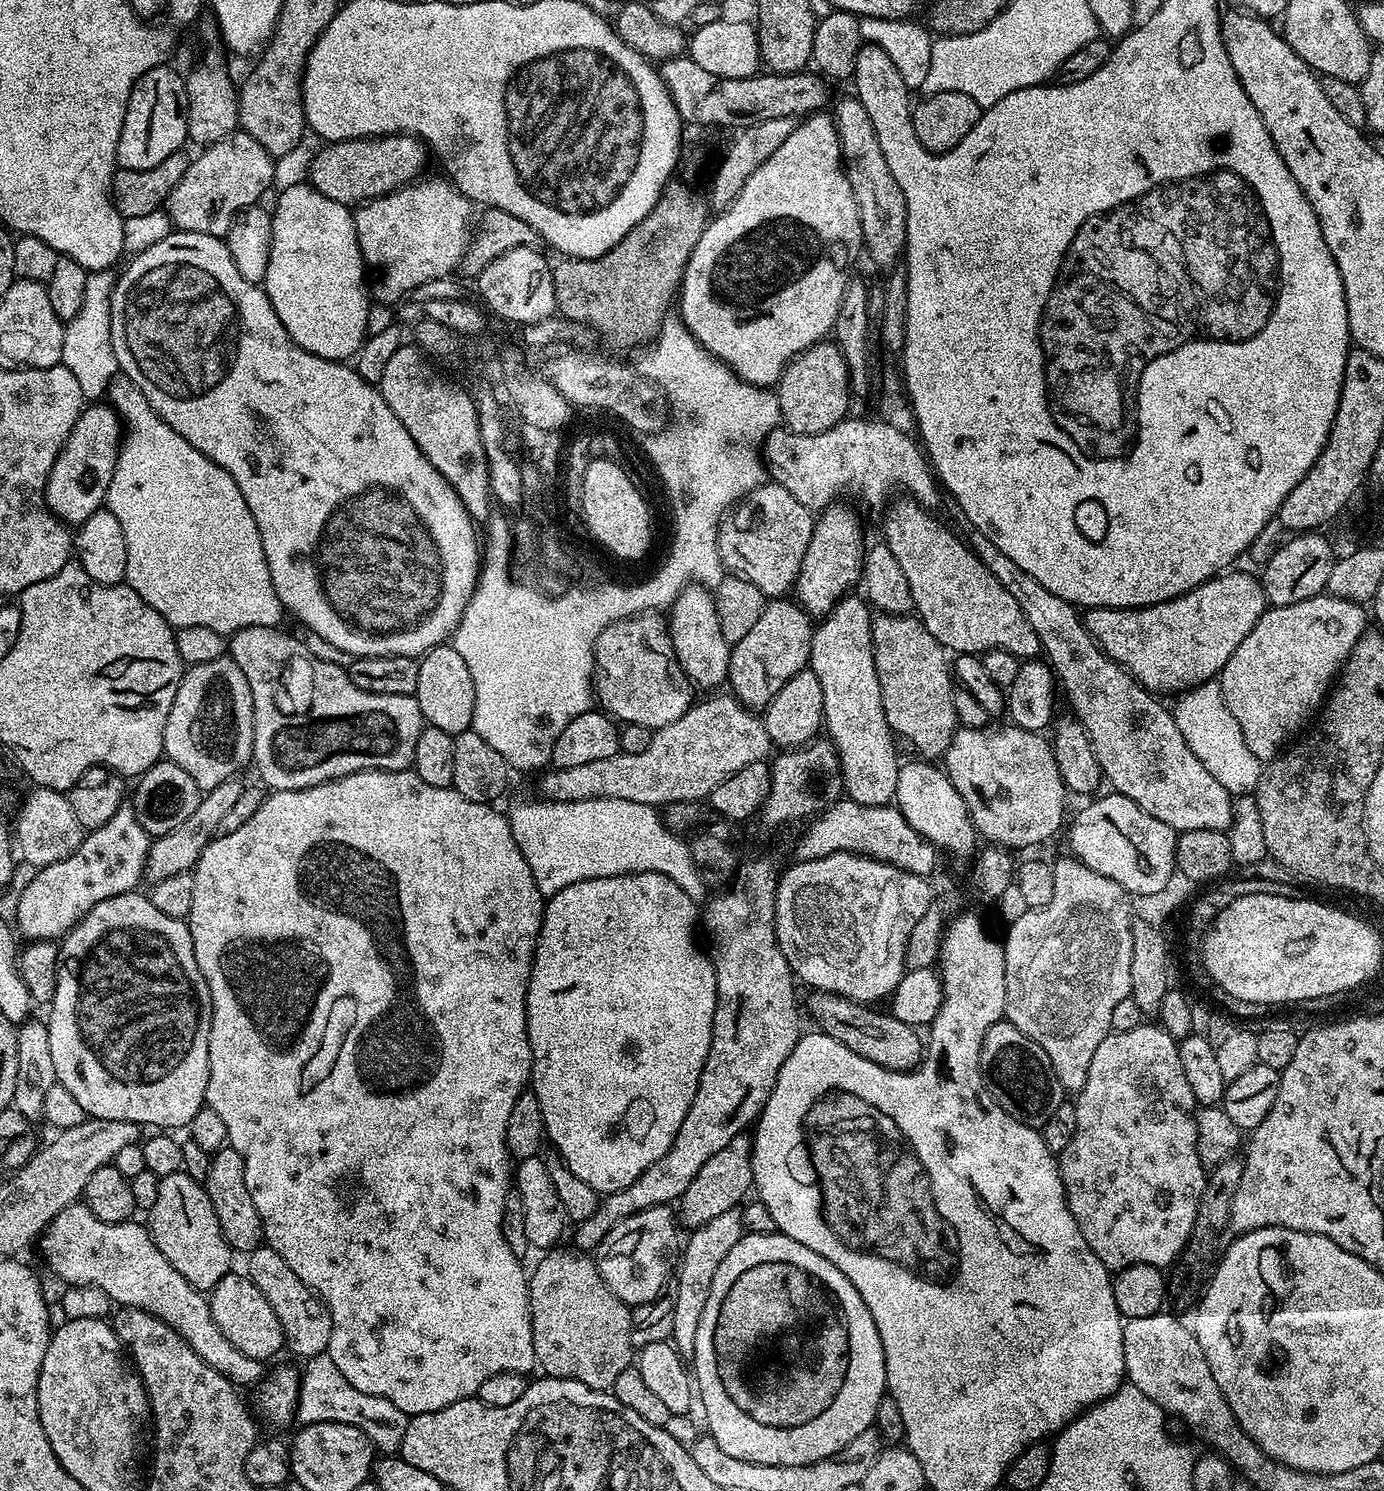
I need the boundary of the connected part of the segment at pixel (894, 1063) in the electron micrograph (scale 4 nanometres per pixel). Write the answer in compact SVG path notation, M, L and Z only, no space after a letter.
M812 990L807 993L808 1012L817 1029L830 1038L842 1042L846 1050L854 1050L862 1058L895 1072L910 1072L920 1063L926 1044L917 1029L906 1022L898 1022L891 1011L879 1012L879 1007L869 1006L859 1000L840 996L837 992Z

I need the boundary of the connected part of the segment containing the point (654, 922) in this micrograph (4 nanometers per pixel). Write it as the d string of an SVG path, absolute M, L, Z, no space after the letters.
M631 872L625 876L611 876L610 878L590 878L582 882L574 882L574 886L566 886L566 890L558 890L558 894L547 897L544 905L544 921L540 927L540 937L536 940L536 953L532 955L532 973L528 979L528 993L526 994L526 1026L528 1027L528 1041L532 1051L532 1075L530 1077L530 1090L538 1098L538 1106L542 1106L542 1118L544 1119L544 1130L547 1143L553 1144L555 1155L562 1157L564 1164L586 1186L594 1186L594 1190L601 1194L626 1190L630 1182L634 1182L646 1169L654 1166L666 1150L674 1142L678 1130L682 1126L682 1118L686 1118L686 1110L690 1110L690 1102L694 1102L694 1094L698 1090L700 1075L704 1072L704 1063L710 1054L710 1042L712 1041L712 1019L716 1013L716 971L712 969L711 959L704 956L696 949L696 944L692 941L692 923L698 920L698 908L686 890L682 890L675 884L669 876L663 876L657 872Z

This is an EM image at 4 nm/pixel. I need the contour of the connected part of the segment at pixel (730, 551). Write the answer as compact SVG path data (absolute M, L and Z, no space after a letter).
M775 482L759 484L753 492L737 500L721 520L718 534L720 560L729 573L739 574L744 579L754 582L754 586L762 590L765 598L783 597L787 593L784 591L787 588L789 591L799 576L806 548L810 545L813 523L813 513L806 506L802 506L802 502L798 502L798 498L790 494L790 490Z

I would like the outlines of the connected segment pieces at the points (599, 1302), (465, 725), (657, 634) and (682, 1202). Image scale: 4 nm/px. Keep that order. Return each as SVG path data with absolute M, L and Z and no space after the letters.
M557 1246L545 1251L541 1255L544 1257L537 1262L536 1269L533 1272L531 1269L528 1276L528 1301L532 1315L536 1362L539 1371L544 1371L541 1373L545 1377L582 1382L582 1386L606 1392L612 1389L618 1374L634 1364L634 1349L630 1342L632 1308L622 1303L610 1290L610 1286L602 1282L602 1274L598 1274L596 1261L591 1255L564 1247Z
M449 643L431 648L419 661L418 686L414 693L425 721L455 736L471 729L475 706L474 682L462 654Z
M655 611L627 616L625 620L609 624L596 635L595 672L592 682L595 703L606 710L607 715L624 724L637 724L653 730L670 726L670 722L678 722L678 718L682 718L682 714L686 714L686 710L694 703L693 685L676 662L676 651L672 648L672 636L668 632L665 617Z
M741 1134L730 1138L718 1154L713 1154L707 1162L702 1165L702 1170L686 1186L686 1190L678 1201L678 1216L690 1230L695 1230L705 1225L711 1218L724 1214L726 1210L739 1207L745 1198L753 1191L752 1182L752 1136Z

